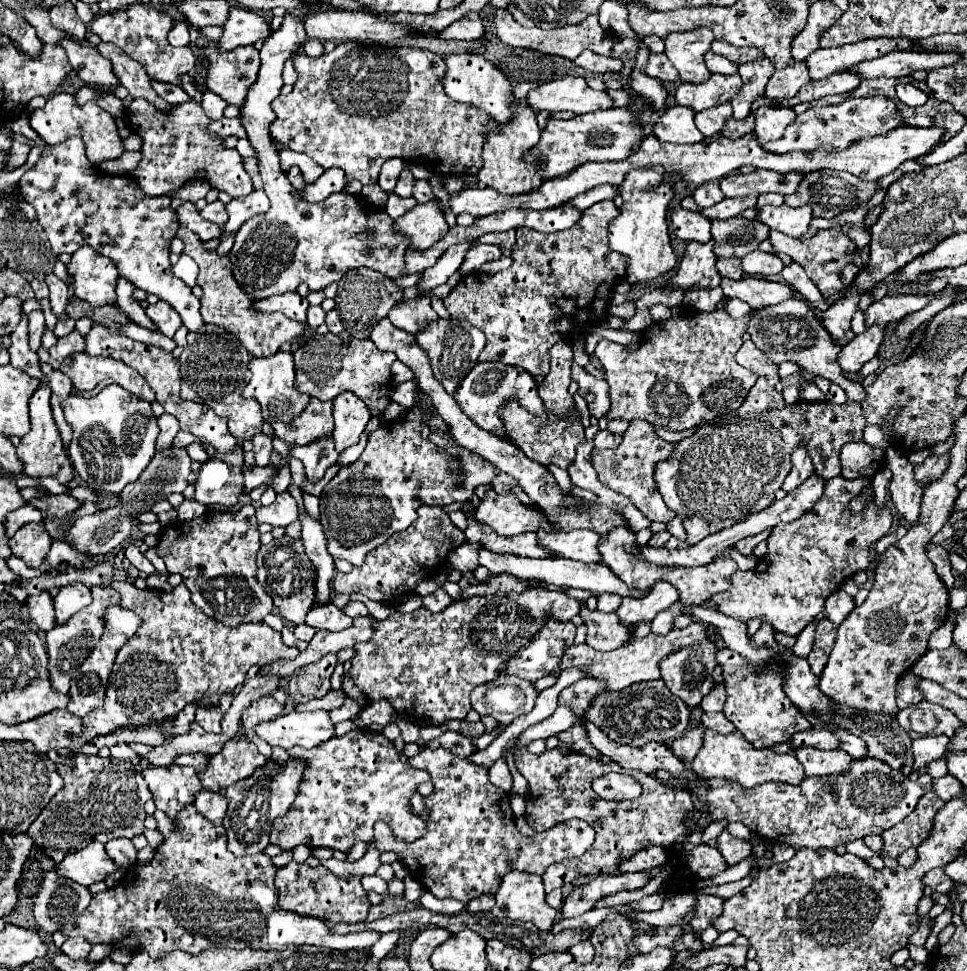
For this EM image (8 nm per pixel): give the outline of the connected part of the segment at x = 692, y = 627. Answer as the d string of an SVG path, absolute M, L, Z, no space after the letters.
M691 622L687 628L675 628L671 630L667 636L651 636L647 634L641 640L633 640L627 642L625 646L611 650L611 652L595 652L589 644L579 644L579 646L569 646L565 648L565 654L561 658L559 670L571 668L571 666L579 666L583 670L587 670L587 676L595 676L599 680L607 682L607 690L623 690L635 682L643 682L643 680L657 680L659 678L659 660L663 660L663 656L669 656L671 652L677 652L679 648L691 646L691 644L701 644L703 640L711 640L713 638L713 630L707 628L705 624L699 622Z

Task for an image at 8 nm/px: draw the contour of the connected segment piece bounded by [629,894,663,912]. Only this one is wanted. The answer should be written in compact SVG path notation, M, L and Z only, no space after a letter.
M653 894L653 896L645 896L641 902L631 902L629 906L637 908L637 910L659 910L663 904L663 898L659 894Z

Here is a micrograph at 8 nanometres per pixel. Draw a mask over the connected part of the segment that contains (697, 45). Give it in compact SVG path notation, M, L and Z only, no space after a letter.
M705 26L673 32L665 38L665 54L679 70L683 82L705 82L711 78L709 68L705 66L705 52L713 42L713 32Z

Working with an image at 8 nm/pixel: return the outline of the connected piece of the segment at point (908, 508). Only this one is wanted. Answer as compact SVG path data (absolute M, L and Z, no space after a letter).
M889 446L885 452L885 466L893 472L893 478L889 482L889 492L891 492L891 500L895 508L911 524L917 524L919 512L921 512L923 488L917 486L913 480L913 464L909 464L905 454Z

